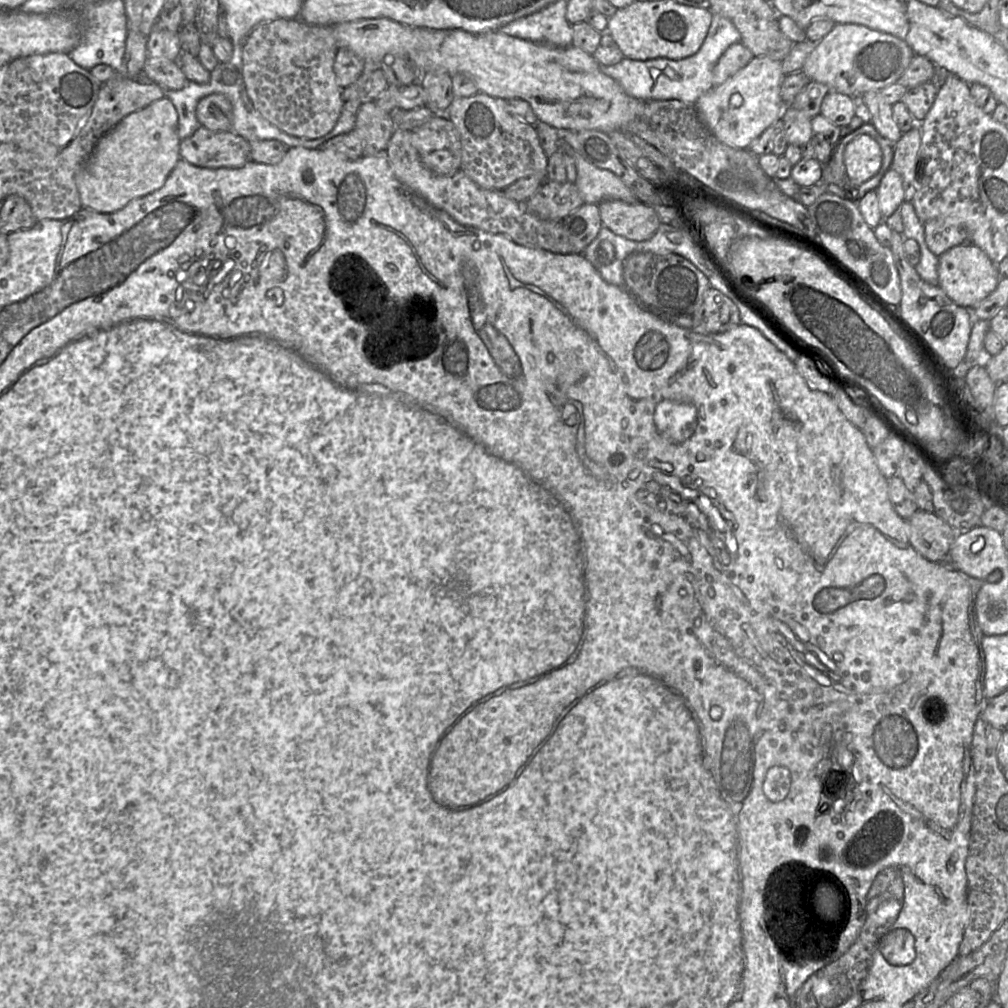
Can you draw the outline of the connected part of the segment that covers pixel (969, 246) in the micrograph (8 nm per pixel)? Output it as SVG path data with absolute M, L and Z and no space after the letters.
M970 242L954 246L938 257L938 286L951 301L970 309L990 295L1000 280L997 266Z

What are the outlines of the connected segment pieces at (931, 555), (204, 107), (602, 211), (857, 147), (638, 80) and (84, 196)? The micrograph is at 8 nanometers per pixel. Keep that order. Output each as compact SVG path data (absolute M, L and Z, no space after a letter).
M918 509L906 521L909 524L910 544L924 558L939 562L949 554L957 533L942 518L934 512Z
M212 93L198 102L196 117L208 130L229 131L233 122L232 104L223 94Z
M606 200L599 203L598 208L602 225L628 240L648 240L660 226L653 206L641 202Z
M862 134L846 145L843 162L850 181L861 184L878 173L882 164L882 151L872 136Z
M712 13L706 37L695 54L679 60L632 60L623 57L617 64L600 65L600 70L617 81L629 96L638 100L680 100L687 104L695 104L702 94L713 87L712 72L720 56L731 44L738 42L740 34L733 23L719 14Z
M166 97L123 118L97 142L88 160L75 175L82 207L112 213L123 208L131 200L161 188L180 159L180 141L178 113L171 100Z

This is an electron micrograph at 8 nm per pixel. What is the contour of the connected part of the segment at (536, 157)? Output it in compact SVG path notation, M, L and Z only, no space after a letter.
M477 92L470 97L455 97L445 113L460 135L462 147L460 170L476 185L485 190L503 190L518 179L531 175L546 176L548 158L539 143L535 126L525 123L509 113L505 101Z

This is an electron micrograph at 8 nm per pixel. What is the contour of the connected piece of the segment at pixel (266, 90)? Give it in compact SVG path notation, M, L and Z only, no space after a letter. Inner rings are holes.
M299 18L257 26L242 48L242 76L254 108L289 135L317 139L328 134L342 110L342 88L334 73L336 51L329 27L308 25Z

